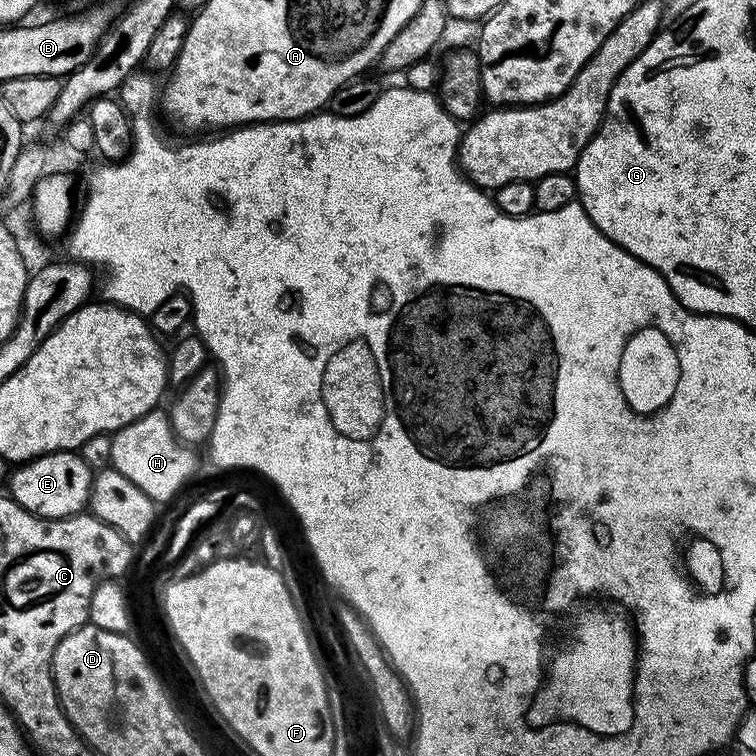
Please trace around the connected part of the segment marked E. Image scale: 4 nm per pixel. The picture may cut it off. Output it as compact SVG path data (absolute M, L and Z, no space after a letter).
M51 452L49 456L40 456L19 465L20 468L12 476L10 495L17 500L27 512L35 516L43 516L45 520L60 520L63 516L74 516L85 511L92 494L93 469L88 469L89 461L85 457L71 452Z

